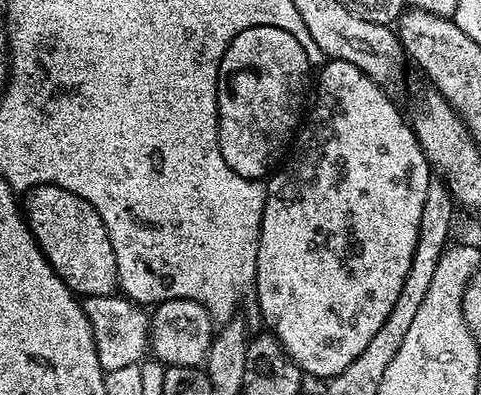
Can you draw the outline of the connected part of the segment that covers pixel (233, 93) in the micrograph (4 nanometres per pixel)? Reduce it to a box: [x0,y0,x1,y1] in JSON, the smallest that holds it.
[217,25,313,181]

